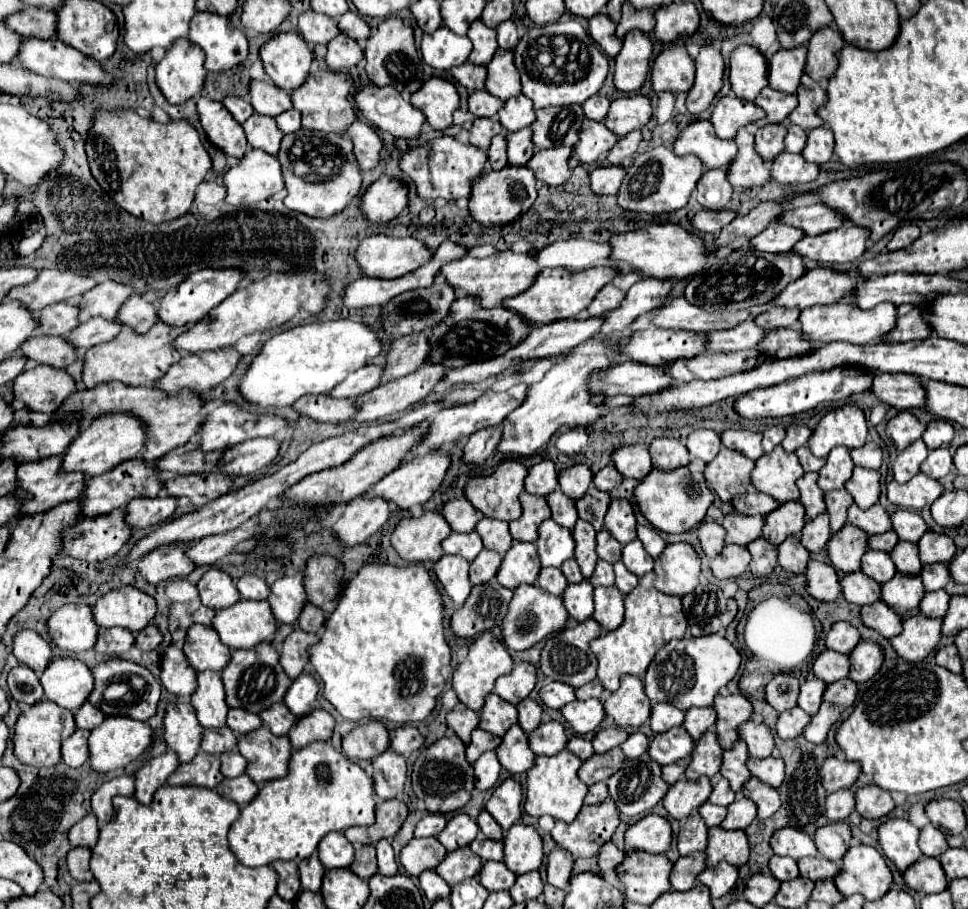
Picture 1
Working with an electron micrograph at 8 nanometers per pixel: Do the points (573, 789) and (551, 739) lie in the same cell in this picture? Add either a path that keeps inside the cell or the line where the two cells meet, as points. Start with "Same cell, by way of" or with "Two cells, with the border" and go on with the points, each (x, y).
Two cells, with the border (536, 755), (554, 756), (555, 754), (561, 752), (561, 750), (566, 749)

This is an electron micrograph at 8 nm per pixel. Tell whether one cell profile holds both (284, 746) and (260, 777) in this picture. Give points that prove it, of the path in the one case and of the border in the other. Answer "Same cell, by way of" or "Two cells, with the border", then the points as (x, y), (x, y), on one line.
Same cell, by way of (266, 774)

